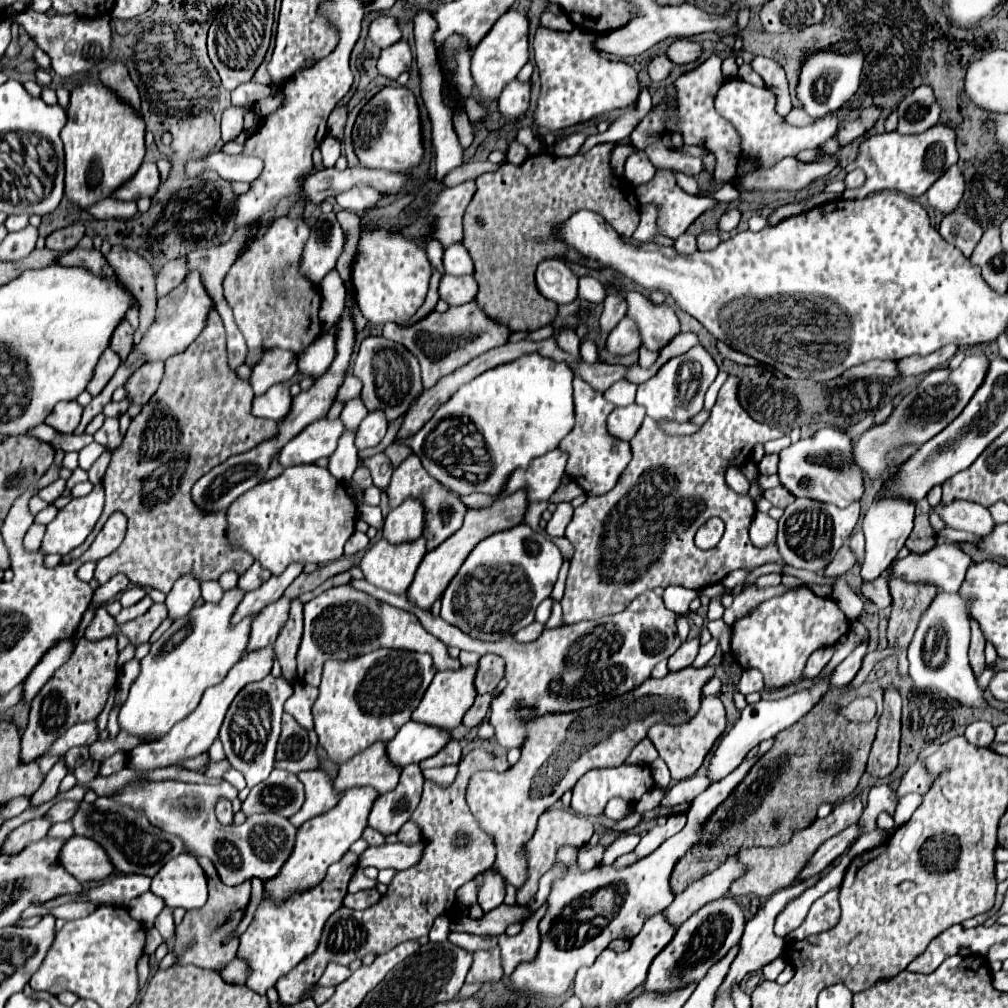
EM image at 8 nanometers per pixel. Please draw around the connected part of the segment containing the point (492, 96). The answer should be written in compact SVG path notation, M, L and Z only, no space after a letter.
M507 10L495 24L493 28L485 34L485 38L473 48L473 58L471 58L471 76L475 82L475 88L479 94L487 100L497 100L503 88L515 80L519 70L525 66L529 58L527 50L527 30L529 22L523 14L517 10Z

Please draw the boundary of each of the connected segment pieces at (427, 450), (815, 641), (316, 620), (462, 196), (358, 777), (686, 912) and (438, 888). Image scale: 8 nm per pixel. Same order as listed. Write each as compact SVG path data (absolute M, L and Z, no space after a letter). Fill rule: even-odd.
M539 352L525 354L523 358L507 362L503 366L495 366L461 386L445 404L437 408L433 418L425 422L425 426L411 440L407 438L407 444L421 458L425 470L433 478L443 482L443 486L447 486L449 490L463 496L471 492L499 494L505 486L507 476L515 468L527 468L529 460L557 448L561 438L567 436L575 426L571 380L573 370L565 362L555 362L553 358L545 358ZM463 422L473 422L475 432L469 432L469 436L461 436L461 440L455 440L453 432L449 432L449 424Z
M799 588L799 590L789 590L779 598L771 598L761 602L755 610L751 610L751 614L739 618L733 624L733 638L731 638L731 652L735 656L735 660L743 666L743 668L757 668L763 672L765 676L765 688L775 690L775 688L783 688L787 684L795 684L801 680L803 676L803 668L809 660L809 656L819 650L819 648L827 648L839 642L841 636L845 636L851 630L851 622L849 618L841 612L841 608L837 606L837 602L833 598L821 598L817 594L813 594L807 588Z
M343 584L319 594L305 604L305 632L297 654L297 674L305 684L319 686L321 668L327 658L347 660L359 654L367 654L379 646L429 652L433 656L433 666L439 672L461 668L461 662L449 656L447 646L443 646L443 642L439 642L439 638L435 638L431 632L423 630L423 624L419 618L415 618L415 614L387 606L385 602L371 598L365 592Z
M475 180L463 182L453 188L443 188L437 198L427 206L427 214L437 216L437 226L433 238L437 238L443 248L451 246L453 242L461 242L463 238L463 212L473 198L476 191Z
M375 742L365 752L357 754L349 762L339 766L337 778L333 780L335 792L343 794L351 786L367 786L373 784L373 788L379 794L385 794L397 786L401 768L393 766L387 760L385 754L385 742Z
M733 856L723 862L719 870L713 870L711 874L693 882L683 894L677 894L673 904L663 912L663 916L671 922L671 926L681 926L691 914L695 914L695 910L727 894L729 884L739 878L739 874L743 874L743 866L737 862L737 856Z
M475 748L461 758L457 778L447 788L437 786L433 780L425 780L423 796L411 816L411 822L415 822L421 828L422 840L426 842L419 866L411 866L403 872L399 870L391 880L391 884L387 886L387 894L381 896L381 900L375 902L371 908L359 912L341 906L339 910L335 910L335 914L331 914L327 926L323 928L323 936L315 954L303 958L303 962L295 966L291 974L285 974L275 984L281 1004L297 1004L301 996L313 984L317 984L317 980L331 962L349 966L353 960L361 960L365 954L379 956L395 948L395 944L399 942L419 940L421 936L429 934L433 920L437 916L451 914L451 910L447 912L447 902L455 898L457 889L471 878L475 878L481 870L491 868L495 858L495 848L491 838L479 830L466 802L465 793L469 778L481 770L504 772L507 768L509 764L505 756L493 756L483 748ZM457 808L459 808L459 818L457 818ZM460 834L467 836L467 845L458 848L455 842Z

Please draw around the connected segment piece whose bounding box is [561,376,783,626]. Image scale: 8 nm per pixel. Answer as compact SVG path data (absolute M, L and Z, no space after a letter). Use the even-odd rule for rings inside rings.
M729 376L725 384L719 390L719 398L711 410L709 420L699 428L699 432L691 436L667 436L651 418L645 418L639 432L631 438L631 450L633 460L621 474L619 482L613 490L609 490L603 496L587 496L587 500L575 508L573 520L569 522L565 530L565 538L573 544L575 554L571 560L569 576L567 576L567 588L565 596L561 600L563 604L563 622L575 624L579 620L593 620L601 618L605 614L621 612L635 596L655 590L655 588L667 588L671 584L679 584L685 588L705 588L709 584L721 582L729 572L737 568L757 568L767 562L779 562L781 556L777 552L775 544L769 544L765 548L755 548L749 540L749 524L755 514L755 502L749 496L739 496L729 490L725 482L727 466L745 466L751 458L753 446L759 442L767 442L773 438L783 436L781 430L769 428L767 424L755 422L747 410L743 410L739 402L739 378ZM653 474L653 480L649 480L651 490L643 490L647 484L639 484L641 478ZM659 474L665 474L669 480L677 482L677 488L671 492L659 492L653 490L657 484ZM711 516L719 516L725 522L725 534L719 540L715 548L709 552L697 552L697 546L693 542L695 530L707 522Z

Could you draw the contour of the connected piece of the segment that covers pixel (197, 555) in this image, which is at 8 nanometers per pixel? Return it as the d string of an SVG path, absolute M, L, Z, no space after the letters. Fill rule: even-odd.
M211 308L207 316L207 324L203 332L195 338L195 342L191 342L185 352L175 354L165 362L165 376L161 380L161 386L151 396L151 400L143 404L141 412L131 420L123 444L119 446L119 450L113 452L111 464L103 476L105 508L103 514L99 516L99 522L95 524L95 528L85 542L79 548L65 554L61 562L77 560L90 547L99 528L105 524L107 516L113 510L123 510L129 520L125 540L113 554L97 562L95 568L97 582L107 582L111 576L123 572L129 576L133 584L149 586L167 594L175 584L175 580L181 578L183 574L191 574L199 582L217 580L227 570L235 570L237 574L243 574L253 564L251 554L237 548L229 548L225 538L225 530L227 530L225 510L215 514L203 514L191 500L191 486L213 466L225 462L233 454L241 454L257 446L261 440L271 438L277 432L275 422L267 422L265 418L255 418L251 414L251 402L253 402L253 390L249 380L241 380L227 364L223 322L219 318L219 312Z

